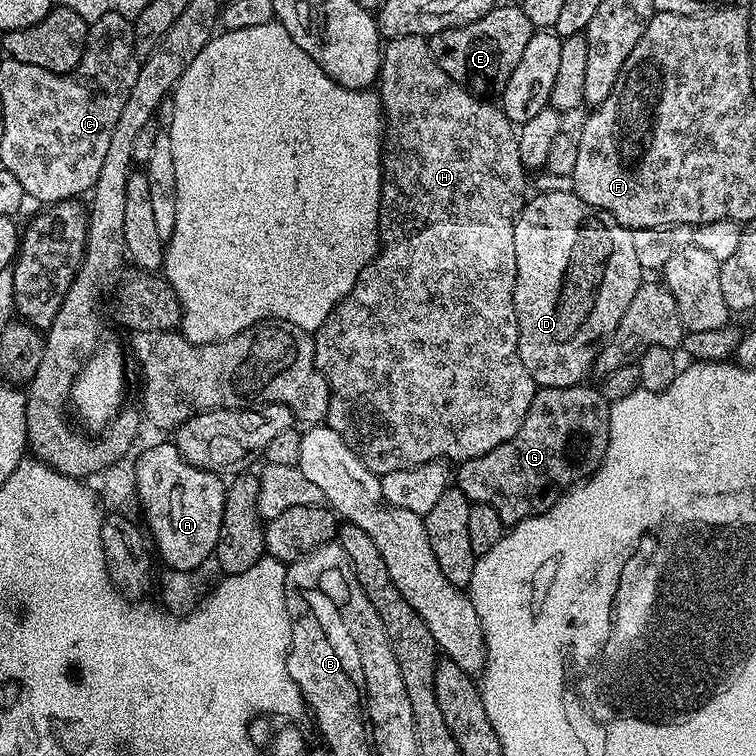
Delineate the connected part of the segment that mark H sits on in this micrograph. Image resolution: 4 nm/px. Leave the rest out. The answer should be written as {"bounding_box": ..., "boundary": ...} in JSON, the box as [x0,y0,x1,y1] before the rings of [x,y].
{"bounding_box":[314,36,538,477],"boundary":[[[393,36],[383,45],[378,77],[378,95],[380,97],[380,105],[384,108],[384,154],[382,157],[384,179],[380,182],[380,250],[377,252],[376,257],[364,267],[362,274],[358,274],[358,282],[352,287],[346,299],[329,314],[326,322],[322,322],[322,326],[314,334],[314,339],[316,341],[316,369],[324,375],[330,390],[327,427],[334,429],[344,439],[346,446],[350,446],[350,450],[354,450],[356,457],[371,472],[381,477],[390,474],[394,470],[406,470],[419,464],[428,464],[432,460],[445,460],[448,462],[456,460],[455,462],[463,462],[470,458],[478,458],[482,454],[494,450],[494,446],[502,446],[502,442],[506,442],[510,438],[514,438],[514,434],[518,434],[518,430],[530,410],[530,402],[534,398],[538,385],[534,382],[534,378],[530,378],[530,370],[526,370],[526,366],[522,366],[522,358],[518,354],[518,318],[514,310],[514,286],[516,285],[514,226],[516,225],[516,217],[519,216],[526,203],[526,195],[524,196],[524,175],[526,175],[526,169],[522,158],[518,154],[517,125],[508,121],[503,108],[489,102],[487,99],[472,95],[461,84],[454,82],[454,78],[450,78],[450,74],[446,74],[446,70],[442,70],[442,66],[438,66],[438,62],[432,53],[432,45],[423,36]]]}

